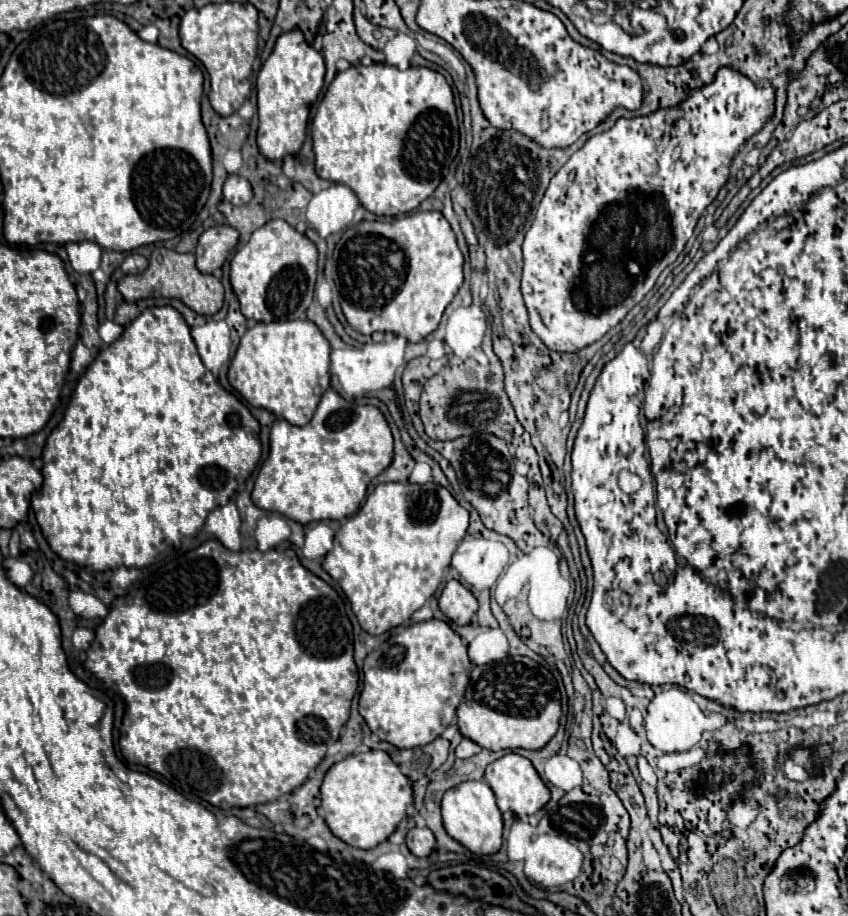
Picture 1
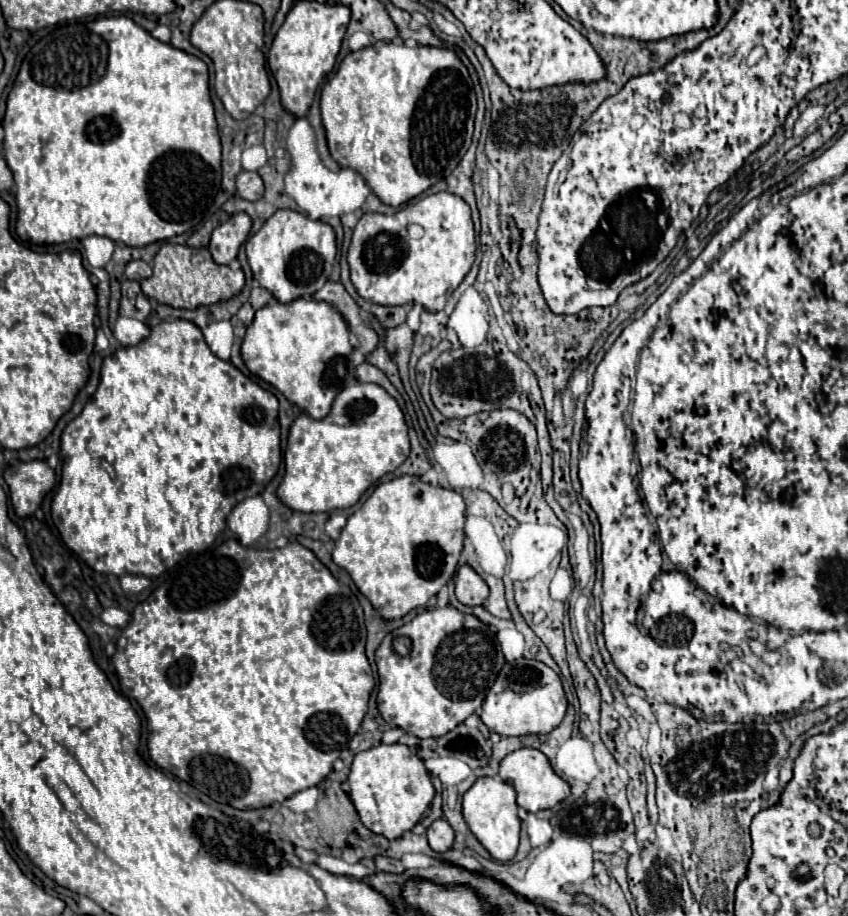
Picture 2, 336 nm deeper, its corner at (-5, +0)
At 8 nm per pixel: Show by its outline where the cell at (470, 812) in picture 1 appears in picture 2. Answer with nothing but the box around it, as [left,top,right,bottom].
[463,777,521,863]

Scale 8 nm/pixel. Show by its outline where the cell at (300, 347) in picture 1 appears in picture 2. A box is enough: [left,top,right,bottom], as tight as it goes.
[241,299,355,419]

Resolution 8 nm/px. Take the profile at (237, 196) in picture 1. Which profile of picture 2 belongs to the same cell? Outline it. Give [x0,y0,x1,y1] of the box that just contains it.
[237,171,263,201]

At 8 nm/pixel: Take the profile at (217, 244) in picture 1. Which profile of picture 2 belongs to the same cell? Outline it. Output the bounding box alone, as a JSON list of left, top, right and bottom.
[209,213,251,265]

